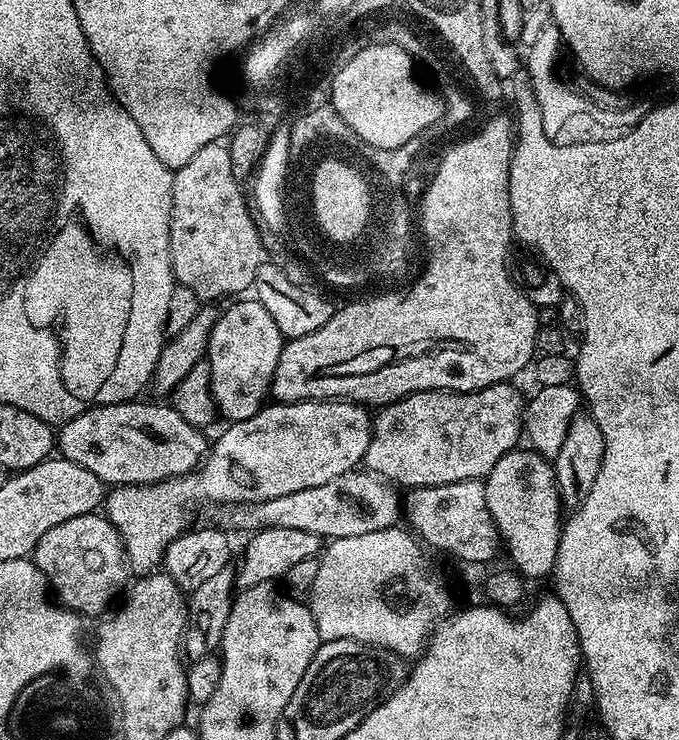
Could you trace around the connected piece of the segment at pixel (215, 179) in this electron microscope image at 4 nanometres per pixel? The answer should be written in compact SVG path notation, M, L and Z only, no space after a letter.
M217 142L214 144L207 144L206 146L202 146L202 150L198 150L198 154L194 154L194 158L190 158L190 162L186 162L186 166L182 166L181 168L175 169L175 172L174 172L174 175L172 178L172 213L170 214L170 262L172 263L172 274L173 274L175 283L177 285L180 284L182 286L192 287L195 290L195 292L197 293L197 295L199 296L199 299L204 302L216 302L216 301L212 301L212 300L218 299L219 296L228 296L231 294L231 292L242 292L242 293L238 293L238 294L247 293L244 291L246 291L247 288L249 291L249 289L251 289L253 287L253 285L255 285L256 275L258 274L258 266L265 259L264 248L262 245L260 245L261 229L258 227L257 221L254 219L253 213L252 212L251 212L251 214L248 213L248 206L249 206L249 210L250 210L250 204L249 204L248 200L247 200L247 202L244 201L244 196L242 193L240 193L240 188L242 188L241 181L236 180L234 178L234 170L230 170L230 154L228 153L227 147L225 147L225 145L220 142Z

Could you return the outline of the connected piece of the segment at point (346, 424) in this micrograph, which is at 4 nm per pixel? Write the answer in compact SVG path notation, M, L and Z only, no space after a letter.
M272 402L249 420L229 423L216 444L214 440L202 466L196 471L153 484L121 484L113 487L107 493L102 508L120 536L127 567L136 574L155 573L161 567L170 544L193 527L192 511L195 508L204 508L207 504L231 506L266 502L270 498L282 498L282 494L294 494L298 490L310 490L310 486L322 486L322 482L330 482L353 471L363 461L368 444L372 441L374 420L371 415L368 417L368 412L367 407L355 402Z

